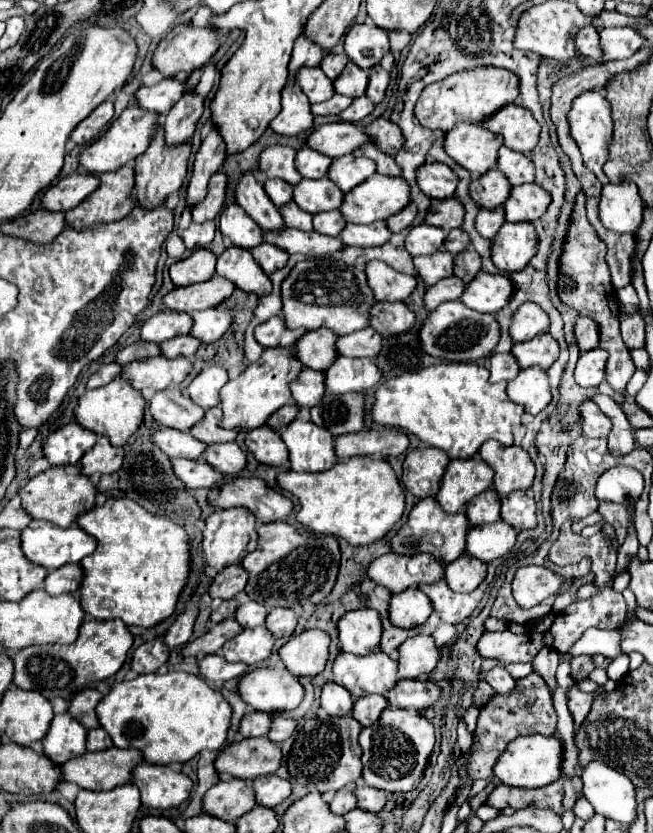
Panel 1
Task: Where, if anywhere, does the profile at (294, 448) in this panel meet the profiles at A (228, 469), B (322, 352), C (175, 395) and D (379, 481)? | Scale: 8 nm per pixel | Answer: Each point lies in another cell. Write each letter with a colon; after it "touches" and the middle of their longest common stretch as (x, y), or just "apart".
A: apart
B: apart
C: apart
D: touches (312, 471)

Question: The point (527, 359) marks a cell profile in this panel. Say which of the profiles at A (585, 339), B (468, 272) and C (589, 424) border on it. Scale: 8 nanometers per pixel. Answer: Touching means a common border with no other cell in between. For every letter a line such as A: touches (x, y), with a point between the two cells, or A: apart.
A: apart
B: apart
C: apart

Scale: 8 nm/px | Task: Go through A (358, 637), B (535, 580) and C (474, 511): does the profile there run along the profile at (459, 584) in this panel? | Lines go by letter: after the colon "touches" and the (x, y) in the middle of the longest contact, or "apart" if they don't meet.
A: apart
B: apart
C: apart

